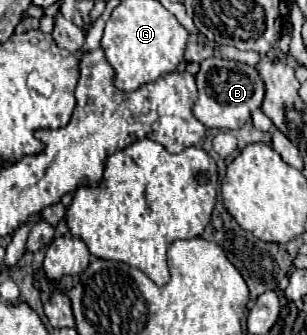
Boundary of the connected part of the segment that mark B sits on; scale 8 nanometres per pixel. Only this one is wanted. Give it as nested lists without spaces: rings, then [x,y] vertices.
[[[210,57],[200,63],[196,85],[200,97],[194,103],[192,113],[206,127],[240,129],[248,119],[251,119],[252,112],[261,107],[264,99],[264,81],[260,79],[256,67],[240,61],[228,61],[222,57]]]

